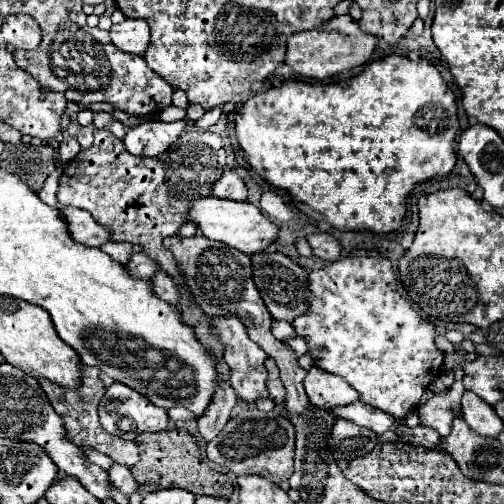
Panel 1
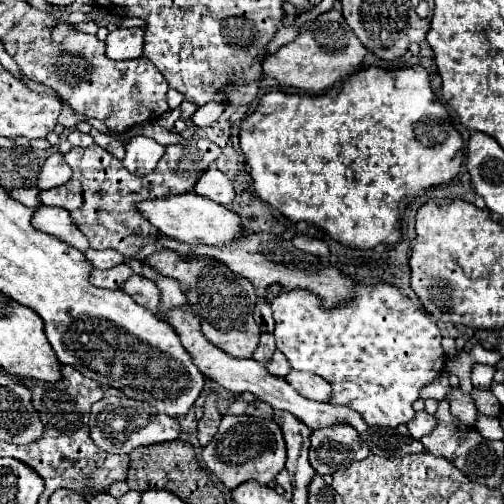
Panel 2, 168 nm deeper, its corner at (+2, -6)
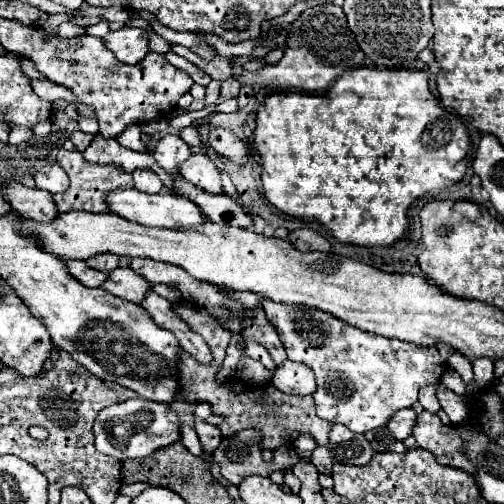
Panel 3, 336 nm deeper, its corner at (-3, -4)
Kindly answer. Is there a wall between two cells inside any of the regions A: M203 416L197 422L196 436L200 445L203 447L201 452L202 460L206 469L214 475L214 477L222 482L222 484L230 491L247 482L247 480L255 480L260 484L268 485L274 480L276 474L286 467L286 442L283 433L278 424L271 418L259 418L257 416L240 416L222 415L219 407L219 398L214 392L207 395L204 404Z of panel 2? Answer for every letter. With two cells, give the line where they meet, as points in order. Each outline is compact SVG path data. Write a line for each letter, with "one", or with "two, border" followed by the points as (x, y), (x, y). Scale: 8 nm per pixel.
A: two, border (222, 415), (214, 435), (203, 447)

